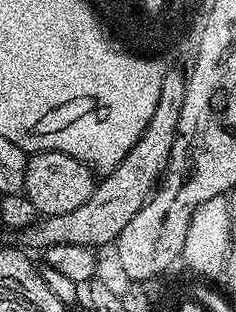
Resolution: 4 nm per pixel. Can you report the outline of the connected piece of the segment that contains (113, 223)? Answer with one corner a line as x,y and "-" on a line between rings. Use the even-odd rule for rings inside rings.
173,69
164,83
162,96
158,98
158,111
149,119
149,125
141,133
141,137
129,149
129,153
96,182
95,191
85,201
85,205
73,209
73,213
60,215
44,215
36,218
26,229
18,232
17,239
24,248
39,247
46,249
53,245
81,245
92,249
100,249
114,244
121,229
137,217
139,210
147,204
153,192
158,188
167,163
171,159
173,141
177,133
177,121
181,117
181,104
185,101
187,75
179,69

